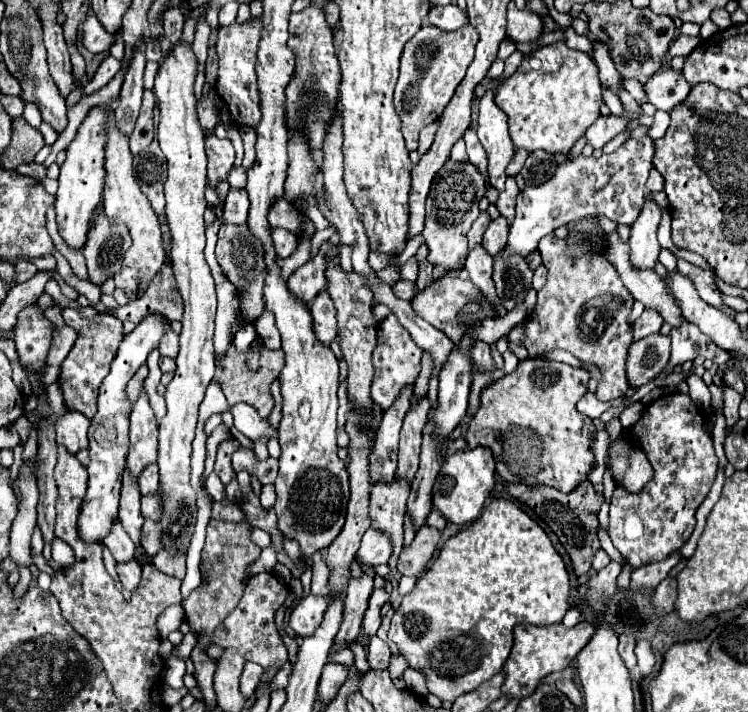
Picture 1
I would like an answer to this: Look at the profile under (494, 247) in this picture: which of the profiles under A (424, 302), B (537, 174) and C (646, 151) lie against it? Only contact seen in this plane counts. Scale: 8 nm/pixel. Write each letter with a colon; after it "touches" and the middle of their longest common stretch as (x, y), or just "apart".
A: apart
B: apart
C: touches (506, 238)

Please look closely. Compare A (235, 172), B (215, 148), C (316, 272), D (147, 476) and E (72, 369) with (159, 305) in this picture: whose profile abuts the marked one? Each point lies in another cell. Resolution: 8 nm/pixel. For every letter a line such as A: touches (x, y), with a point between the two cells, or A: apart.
A: apart
B: apart
C: apart
D: apart
E: touches (113, 314)

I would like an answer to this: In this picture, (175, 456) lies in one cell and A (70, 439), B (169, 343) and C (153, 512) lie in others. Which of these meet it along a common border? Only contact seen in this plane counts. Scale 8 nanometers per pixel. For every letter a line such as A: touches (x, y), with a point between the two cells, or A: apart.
A: apart
B: touches (178, 347)
C: touches (160, 505)

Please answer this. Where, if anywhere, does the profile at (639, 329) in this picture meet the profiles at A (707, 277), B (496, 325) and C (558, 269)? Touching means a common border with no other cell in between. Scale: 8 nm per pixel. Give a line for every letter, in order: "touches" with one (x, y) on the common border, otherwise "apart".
A: apart
B: apart
C: touches (631, 333)

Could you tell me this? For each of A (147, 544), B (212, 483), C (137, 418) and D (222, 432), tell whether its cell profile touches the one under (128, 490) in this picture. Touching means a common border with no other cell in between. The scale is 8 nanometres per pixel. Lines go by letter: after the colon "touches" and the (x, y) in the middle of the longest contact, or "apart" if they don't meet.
A: touches (140, 532)
B: apart
C: touches (130, 475)
D: apart

